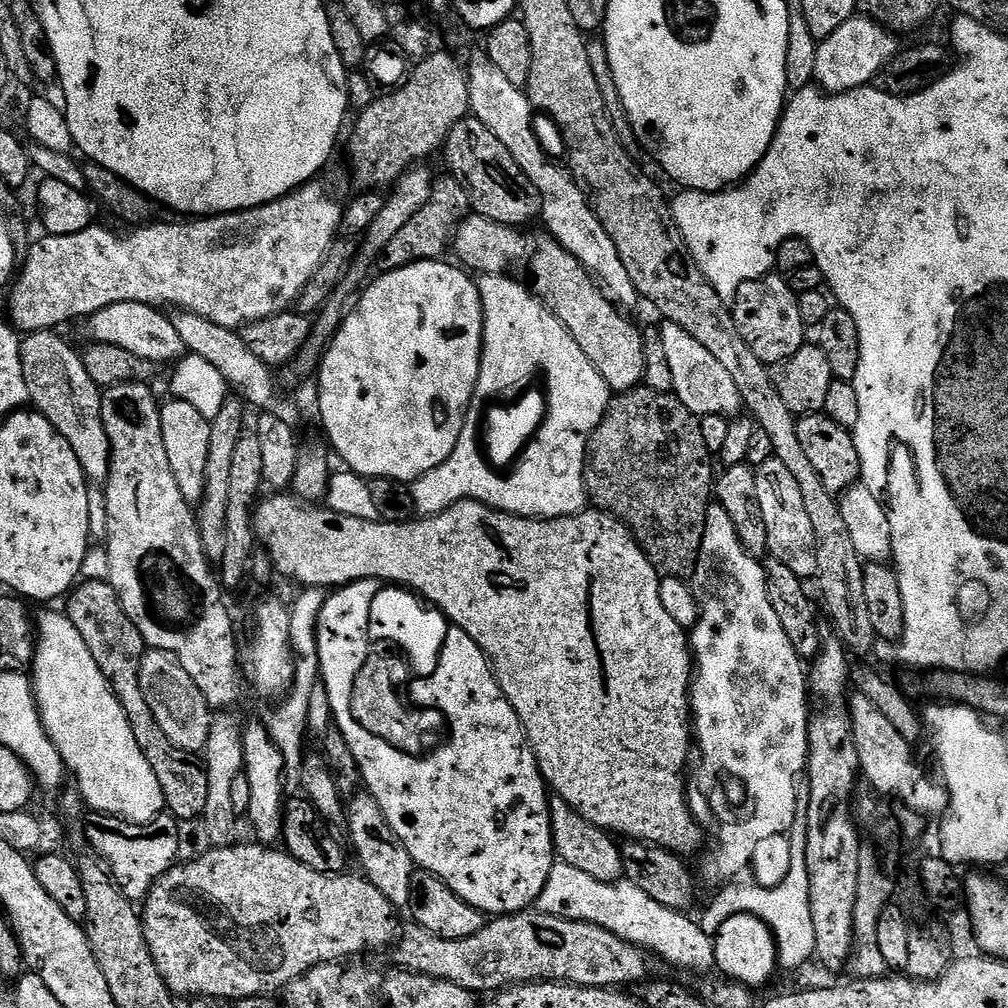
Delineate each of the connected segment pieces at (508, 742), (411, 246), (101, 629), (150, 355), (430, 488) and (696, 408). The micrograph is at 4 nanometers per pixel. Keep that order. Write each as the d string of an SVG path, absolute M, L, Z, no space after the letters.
M356 580L352 584L344 585L343 588L335 589L327 597L325 606L321 610L318 637L320 680L329 695L335 727L339 728L341 734L346 738L346 746L350 746L350 750L354 750L356 766L360 770L366 790L378 802L378 806L382 806L382 810L386 814L386 822L390 822L396 837L408 847L412 863L417 869L429 872L430 875L444 880L446 886L450 886L450 890L454 890L454 894L458 894L458 898L462 898L467 904L474 906L479 912L483 912L489 917L510 916L514 912L531 909L537 898L542 894L547 879L550 878L554 857L556 856L556 846L552 843L550 789L544 782L544 775L540 772L536 756L532 753L532 748L528 744L528 737L524 734L524 728L520 725L520 719L514 710L514 706L510 706L510 702L498 686L488 657L472 641L470 634L466 634L460 628L452 626L449 627L447 632L443 633L444 649L440 652L440 661L437 664L435 661L434 670L430 671L428 684L424 684L424 689L416 692L416 700L420 700L420 704L440 704L439 715L446 727L443 729L440 743L436 744L436 752L432 752L432 756L428 756L428 760L412 760L412 756L404 756L404 748L400 748L400 752L396 752L396 748L388 748L388 744L384 744L384 740L368 740L368 732L356 732L356 716L352 716L352 712L348 712L348 704L352 704L352 676L356 676L356 668L360 668L360 660L364 660L364 623L367 620L368 604L360 604L360 580Z
M444 174L441 180L440 177L433 179L430 202L426 202L426 206L422 206L422 210L418 210L418 214L414 214L414 218L410 218L410 222L406 222L406 226L402 226L402 230L398 230L398 234L394 234L394 238L390 238L390 242L384 247L383 267L393 272L423 260L441 259L445 255L443 252L447 248L449 251L453 243L456 228L469 214L470 205L466 190L453 176Z
M84 580L75 585L67 600L66 615L70 622L74 622L74 626L78 626L78 634L82 634L86 646L90 646L90 654L94 654L94 662L98 662L98 670L102 670L109 686L114 690L130 722L130 730L134 730L134 739L138 741L142 754L146 754L146 762L150 762L150 770L154 770L158 786L162 786L167 811L180 822L192 820L195 816L196 819L203 817L210 783L208 772L197 753L174 746L174 742L166 738L166 733L160 729L158 722L154 722L154 714L150 711L146 698L142 698L140 685L140 667L146 645L138 626L134 626L126 610L122 610L118 594L107 580Z
M118 302L87 317L86 324L95 343L122 346L122 350L130 350L130 354L138 358L146 358L151 364L163 366L167 360L179 361L186 349L178 330L174 330L171 319L160 312L163 311L159 307L150 304Z
M508 274L479 277L480 301L484 311L484 349L480 355L476 395L472 397L472 404L468 407L468 414L464 418L464 429L458 438L458 446L454 446L450 458L446 458L442 466L430 470L422 478L411 481L410 487L417 517L436 516L463 500L477 500L489 504L491 508L497 508L499 512L554 520L558 516L573 516L576 512L583 512L589 503L588 493L584 491L584 453L588 450L588 439L591 438L592 431L599 426L608 412L610 389L602 374L594 366L594 362L590 362L590 358L582 352L582 346L574 342L570 330L566 330L566 326L542 303L531 287L525 283L519 284L510 277L511 275Z
M665 323L660 328L663 346L666 349L667 361L670 362L670 371L673 374L672 392L689 410L698 417L726 416L729 418L741 411L738 386L734 386L734 378L718 363L718 358L682 330L682 326Z

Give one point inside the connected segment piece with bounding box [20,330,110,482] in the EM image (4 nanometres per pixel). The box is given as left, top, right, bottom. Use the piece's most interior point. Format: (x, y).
(58, 387)

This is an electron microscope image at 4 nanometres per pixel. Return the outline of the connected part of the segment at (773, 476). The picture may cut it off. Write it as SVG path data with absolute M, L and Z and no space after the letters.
M773 458L756 468L756 481L758 506L762 506L762 519L766 521L767 555L794 570L794 574L801 578L815 577L818 558L814 526L810 526L810 517L802 502L802 490L798 490L798 481L794 479L794 474L790 474L790 470L786 470L780 460Z

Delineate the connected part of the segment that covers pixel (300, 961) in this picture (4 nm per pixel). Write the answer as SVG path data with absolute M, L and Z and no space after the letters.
M259 842L240 843L233 843L226 848L212 848L205 856L200 856L197 860L190 861L189 864L177 863L148 891L148 898L143 901L142 919L146 942L150 946L150 954L158 966L166 986L177 997L215 998L217 1001L220 999L230 1000L230 1002L250 999L252 996L267 997L269 994L276 994L287 988L289 982L297 980L299 976L305 976L314 966L335 964L345 958L356 958L359 957L356 956L359 952L372 952L375 948L389 947L388 949L391 949L397 943L402 931L402 924L396 921L397 909L392 907L386 894L382 894L382 890L374 887L363 875L348 876L349 874L310 870L310 866L298 862L293 856L289 856L287 851L275 852L277 850L275 847L265 846Z

